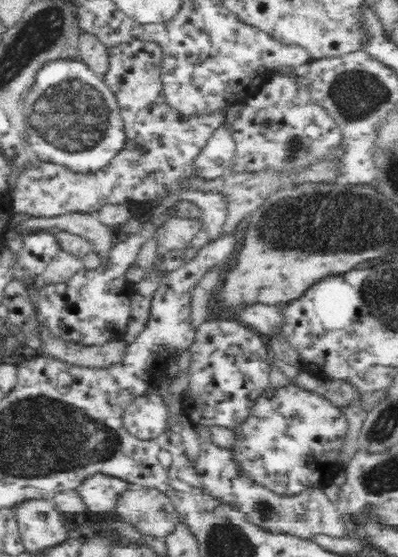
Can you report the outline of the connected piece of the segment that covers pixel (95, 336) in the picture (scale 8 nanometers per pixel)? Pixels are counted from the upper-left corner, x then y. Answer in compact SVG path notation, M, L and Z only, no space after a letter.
M150 220L142 222L141 229L136 233L130 233L125 240L115 241L113 248L109 251L108 264L100 265L96 270L80 269L69 282L60 284L40 283L37 287L35 305L42 318L45 328L54 339L62 339L69 343L78 343L89 347L108 344L108 341L117 340L124 336L125 328L128 326L131 313L131 296L133 293L132 283L126 277L127 268L136 262L136 256L142 246L154 239L157 226Z

